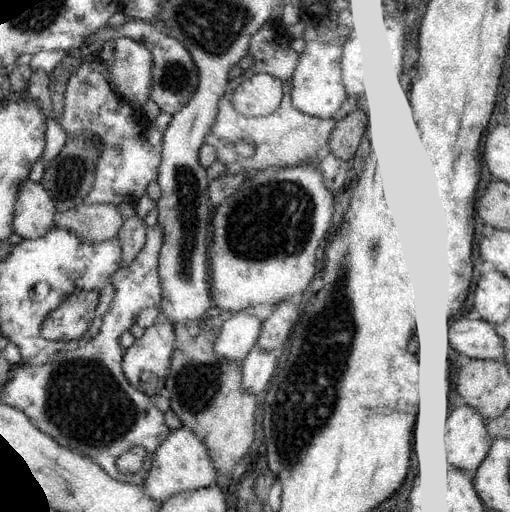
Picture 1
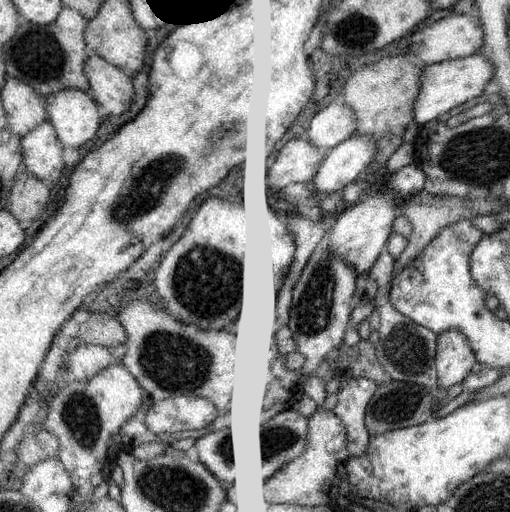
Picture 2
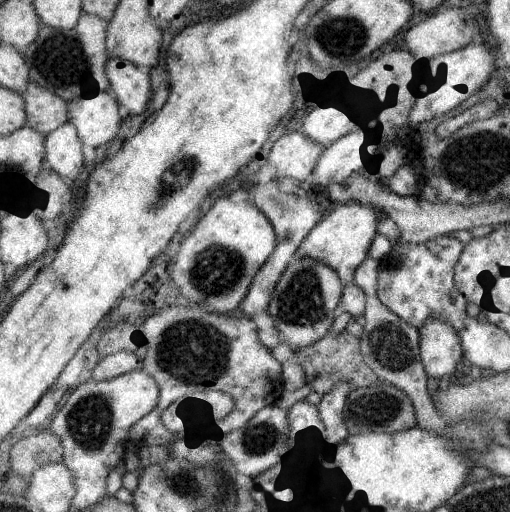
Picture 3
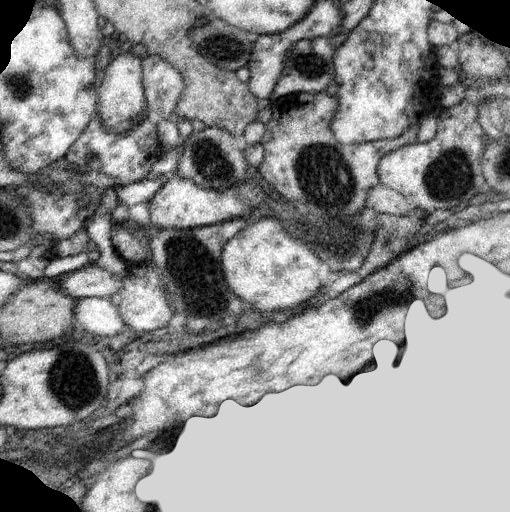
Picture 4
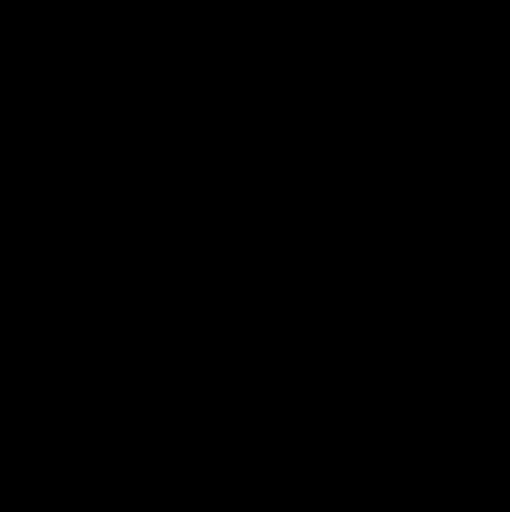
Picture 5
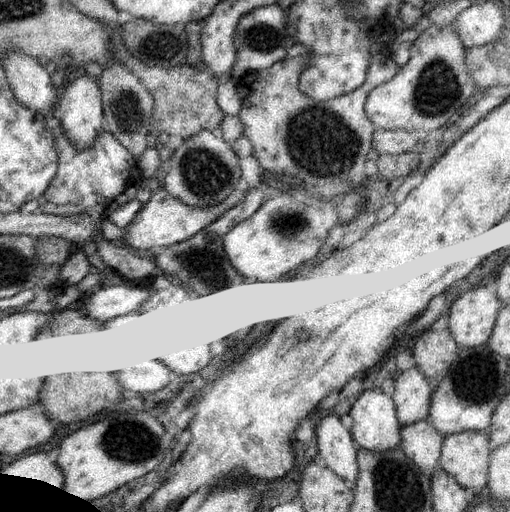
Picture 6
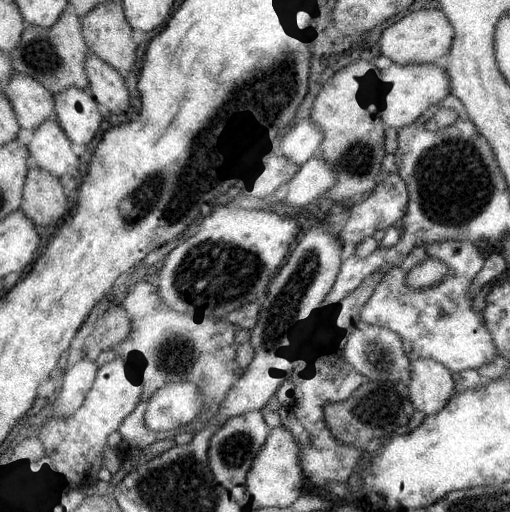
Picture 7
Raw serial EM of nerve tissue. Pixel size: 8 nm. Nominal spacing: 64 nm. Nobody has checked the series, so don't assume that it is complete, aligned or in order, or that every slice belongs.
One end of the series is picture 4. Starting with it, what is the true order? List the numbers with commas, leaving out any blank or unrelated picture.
4, 6, 3, 2, 7, 1

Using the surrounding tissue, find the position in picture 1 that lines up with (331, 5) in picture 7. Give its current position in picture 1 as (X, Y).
(273, 511)

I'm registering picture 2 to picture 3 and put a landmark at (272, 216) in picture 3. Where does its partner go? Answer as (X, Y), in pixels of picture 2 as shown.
(284, 220)

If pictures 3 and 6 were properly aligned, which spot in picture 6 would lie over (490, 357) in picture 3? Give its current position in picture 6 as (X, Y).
(39, 78)

